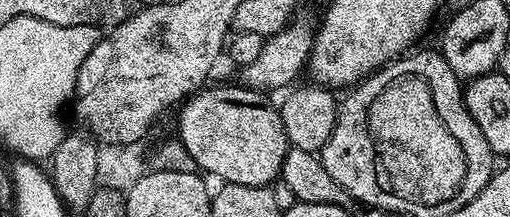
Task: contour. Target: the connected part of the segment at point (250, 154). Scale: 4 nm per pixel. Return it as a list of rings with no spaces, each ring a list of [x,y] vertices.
[[[241,84],[213,86],[189,95],[181,103],[178,141],[188,148],[188,156],[196,160],[199,171],[215,174],[226,184],[269,187],[281,175],[288,149],[279,107],[266,102],[265,93]]]

